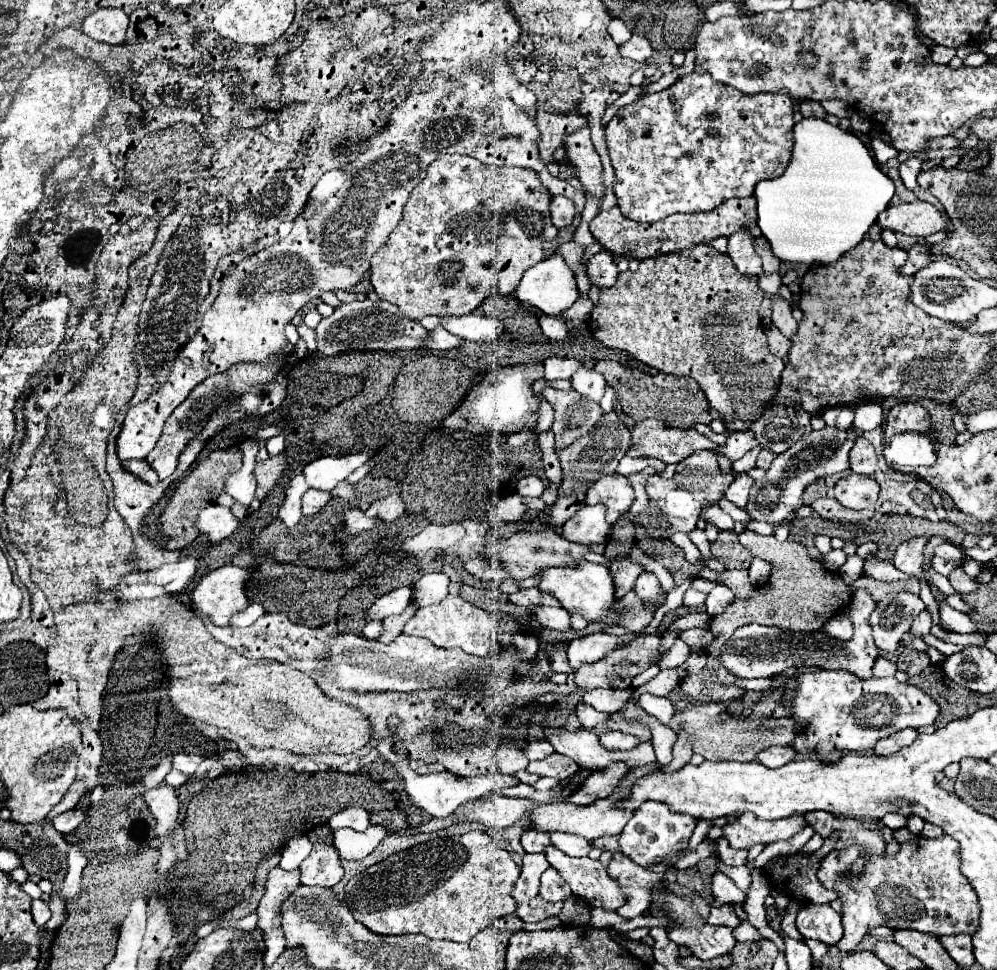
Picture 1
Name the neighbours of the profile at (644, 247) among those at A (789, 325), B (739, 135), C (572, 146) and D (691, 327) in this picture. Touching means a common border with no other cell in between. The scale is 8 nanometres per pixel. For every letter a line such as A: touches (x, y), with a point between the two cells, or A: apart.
A: apart
B: touches (679, 212)
C: touches (589, 228)
D: touches (676, 251)

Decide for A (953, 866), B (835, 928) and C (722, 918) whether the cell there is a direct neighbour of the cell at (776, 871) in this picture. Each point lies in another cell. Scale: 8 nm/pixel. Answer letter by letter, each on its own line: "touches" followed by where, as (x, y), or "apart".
A: touches (823, 884)
B: touches (816, 904)
C: apart

